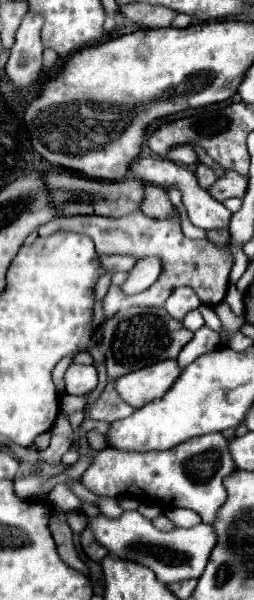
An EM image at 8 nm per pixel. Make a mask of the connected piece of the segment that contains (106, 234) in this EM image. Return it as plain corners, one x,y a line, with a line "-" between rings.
141,211
121,217
119,221
99,217
99,215
57,217
57,219
51,219
47,225
41,225
37,231
39,231
39,235
45,237
45,235
51,235
59,229
89,235
95,241
95,249
99,255
103,255
103,253
133,253
135,257
149,257
149,255
161,257
163,273
159,275
159,281
155,281
155,285
151,285
147,291
129,295
127,297
129,305
161,307
165,303
165,299
169,297
169,293
175,287
183,287
183,285
191,287
197,293
197,297
201,299
201,303
209,305
209,307
215,307
217,303
221,303
227,293
227,287
229,287
227,279
229,279
229,271
231,271
229,247
215,247
207,239
199,239
199,241
187,239
181,233
177,211
175,211
173,219
151,219
151,217
143,215

